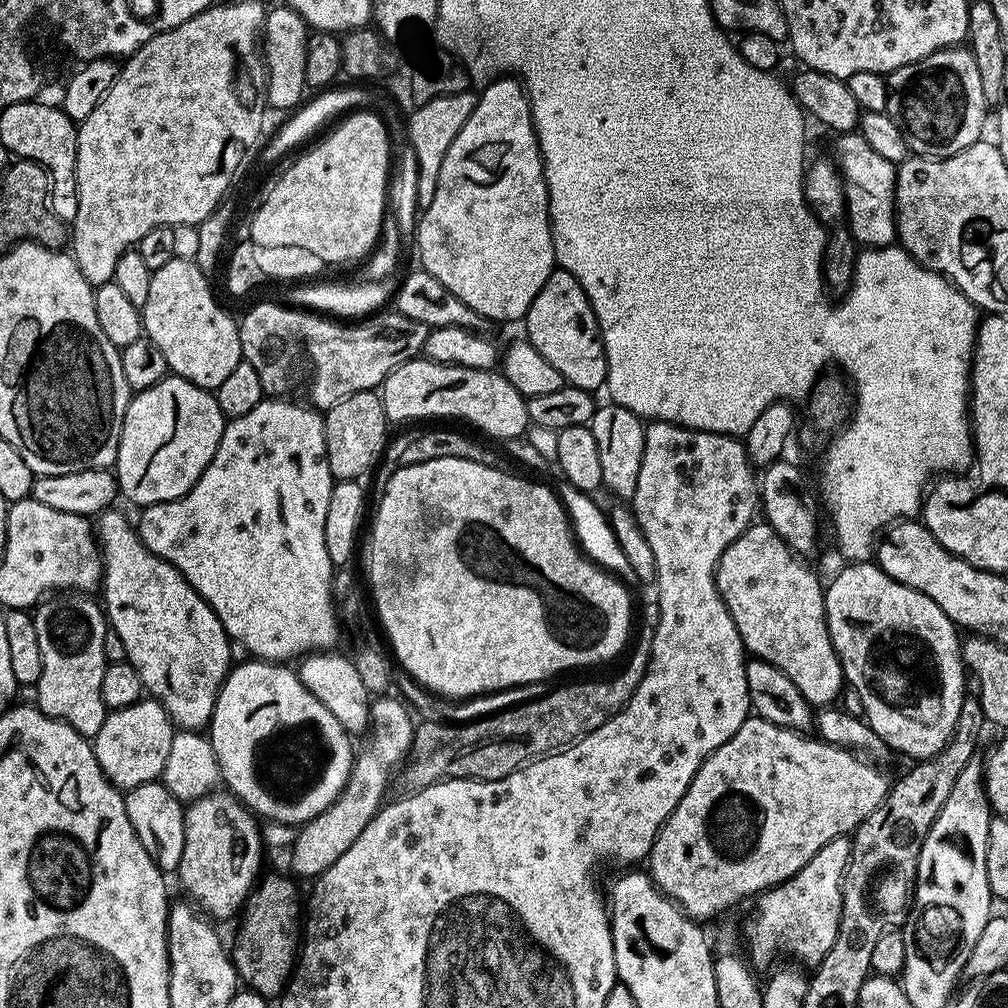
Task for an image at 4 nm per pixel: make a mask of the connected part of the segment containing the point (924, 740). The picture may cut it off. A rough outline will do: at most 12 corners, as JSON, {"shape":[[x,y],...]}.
{"shape":[[852,562],[828,636],[893,753],[937,756],[966,695],[938,602]]}

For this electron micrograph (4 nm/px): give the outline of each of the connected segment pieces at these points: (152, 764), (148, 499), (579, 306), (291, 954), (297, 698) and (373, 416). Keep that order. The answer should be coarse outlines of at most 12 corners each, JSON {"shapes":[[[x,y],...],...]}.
{"shapes":[[[160,702],[109,711],[91,746],[127,790],[163,773],[173,722]],[[169,374],[120,427],[118,492],[182,498],[226,418],[209,389]],[[565,268],[522,321],[529,344],[571,387],[608,378],[600,323]],[[291,875],[266,876],[230,944],[239,983],[276,998],[302,943]],[[291,667],[224,679],[220,779],[307,825],[348,786],[350,734]],[[375,391],[323,413],[333,481],[381,463],[390,421]]]}

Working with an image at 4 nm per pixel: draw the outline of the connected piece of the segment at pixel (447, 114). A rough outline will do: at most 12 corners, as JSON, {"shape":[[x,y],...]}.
{"shape":[[475,91],[446,94],[411,109],[416,203],[434,202],[442,158]]}

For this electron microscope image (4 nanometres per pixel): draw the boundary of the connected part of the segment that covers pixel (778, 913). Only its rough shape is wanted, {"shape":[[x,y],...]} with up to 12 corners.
{"shape":[[836,836],[760,893],[744,928],[753,969],[785,948],[826,958],[851,839]]}

